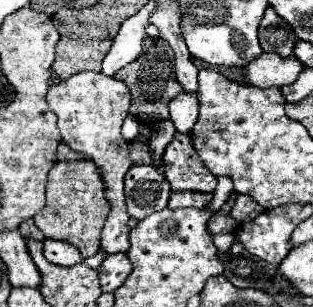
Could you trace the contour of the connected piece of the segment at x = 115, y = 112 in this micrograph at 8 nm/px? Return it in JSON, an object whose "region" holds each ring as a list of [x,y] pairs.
{"region":[[[76,73],[74,77],[52,85],[48,91],[48,105],[58,115],[58,129],[62,141],[78,151],[84,159],[90,159],[100,171],[104,179],[104,195],[110,203],[110,215],[102,229],[102,249],[112,253],[126,253],[130,249],[128,241],[128,211],[124,201],[124,175],[132,167],[130,159],[130,143],[122,139],[120,127],[128,117],[130,93],[124,81],[108,77],[104,73]]]}

